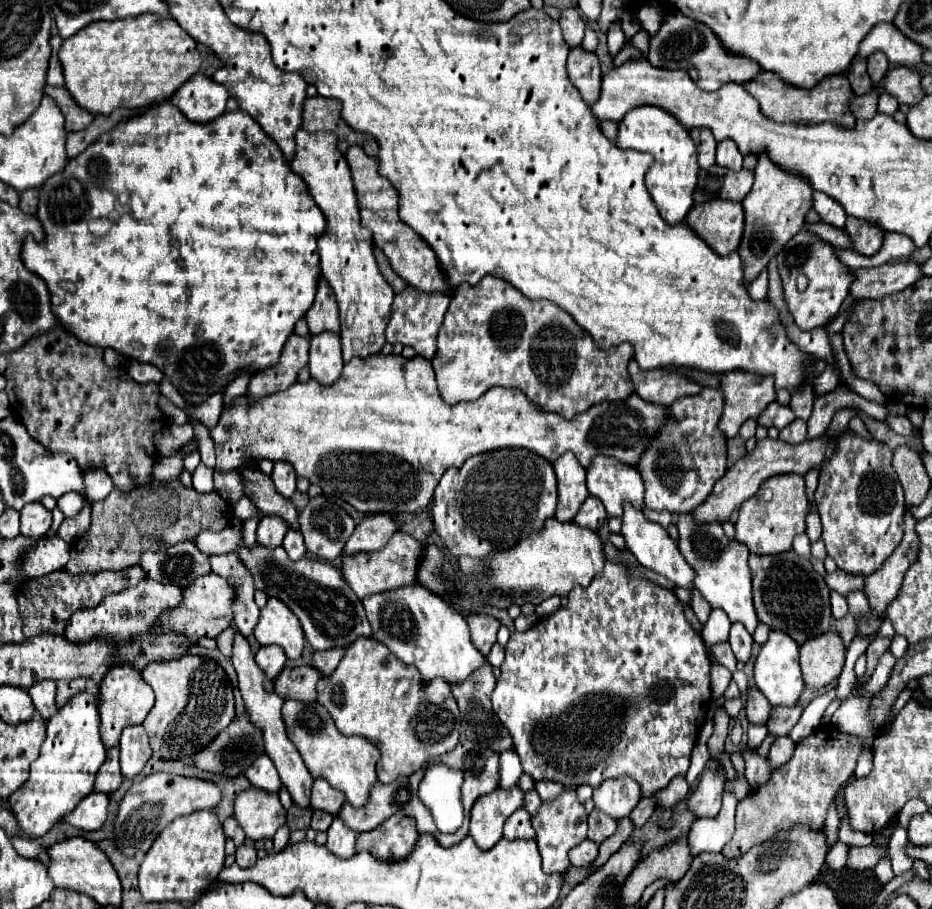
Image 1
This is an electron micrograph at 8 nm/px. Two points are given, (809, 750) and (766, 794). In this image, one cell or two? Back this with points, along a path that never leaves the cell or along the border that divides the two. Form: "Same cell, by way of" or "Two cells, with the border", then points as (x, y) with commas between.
Same cell, by way of (794, 769), (785, 790)

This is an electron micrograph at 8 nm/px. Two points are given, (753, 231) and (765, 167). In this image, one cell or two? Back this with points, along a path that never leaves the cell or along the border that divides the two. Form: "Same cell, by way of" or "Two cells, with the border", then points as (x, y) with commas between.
Same cell, by way of (774, 208), (766, 180)

